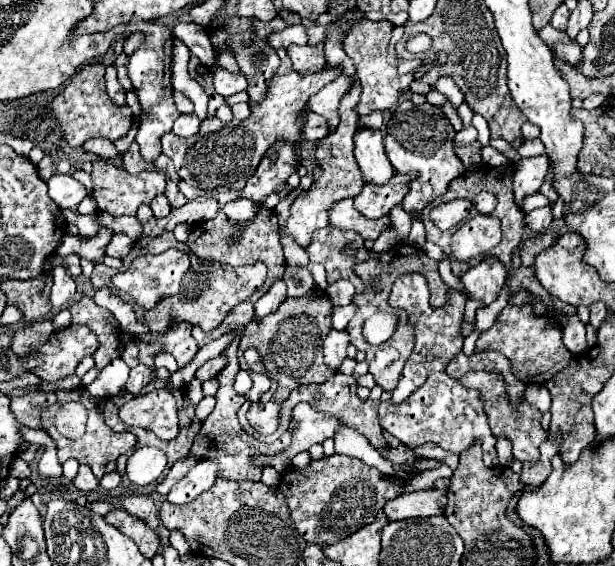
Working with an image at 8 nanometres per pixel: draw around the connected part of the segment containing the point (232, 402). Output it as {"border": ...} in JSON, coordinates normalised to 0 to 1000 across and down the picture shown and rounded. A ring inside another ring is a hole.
{"border":[[[387,578],[377,610],[364,620],[364,624],[371,627],[371,648],[364,648],[364,655],[358,655],[358,659],[351,663],[354,673],[358,673],[358,687],[354,687],[354,694],[351,694],[351,708],[354,708],[354,712],[351,712],[348,726],[335,737],[335,744],[332,744],[332,751],[328,751],[328,758],[325,758],[325,765],[315,772],[309,804],[315,804],[319,811],[348,811],[348,814],[354,814],[354,818],[358,818],[358,839],[361,839],[361,843],[384,846],[384,850],[393,850],[393,846],[423,850],[426,829],[433,825],[433,818],[416,822],[410,811],[420,807],[420,804],[436,804],[436,807],[442,807],[442,804],[462,797],[462,793],[472,786],[472,769],[462,765],[452,779],[446,779],[446,783],[436,786],[436,783],[426,783],[426,779],[413,776],[410,769],[403,769],[403,765],[390,754],[390,747],[387,747],[387,740],[384,740],[384,726],[387,726],[390,716],[400,708],[400,701],[397,701],[397,698],[387,698],[387,694],[380,691],[380,684],[377,684],[377,680],[380,680],[380,663],[384,663],[387,652],[390,652],[390,648],[387,648],[387,638],[384,638],[384,620],[387,620],[387,606],[390,606],[393,592],[397,592],[397,578]]]}

